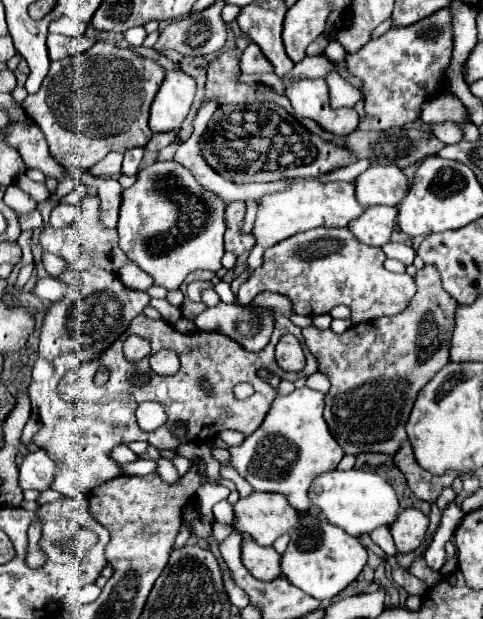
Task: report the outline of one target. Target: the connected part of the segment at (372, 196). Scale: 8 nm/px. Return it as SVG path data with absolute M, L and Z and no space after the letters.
M371 165L355 179L355 197L363 207L397 205L407 195L407 177L399 167Z

